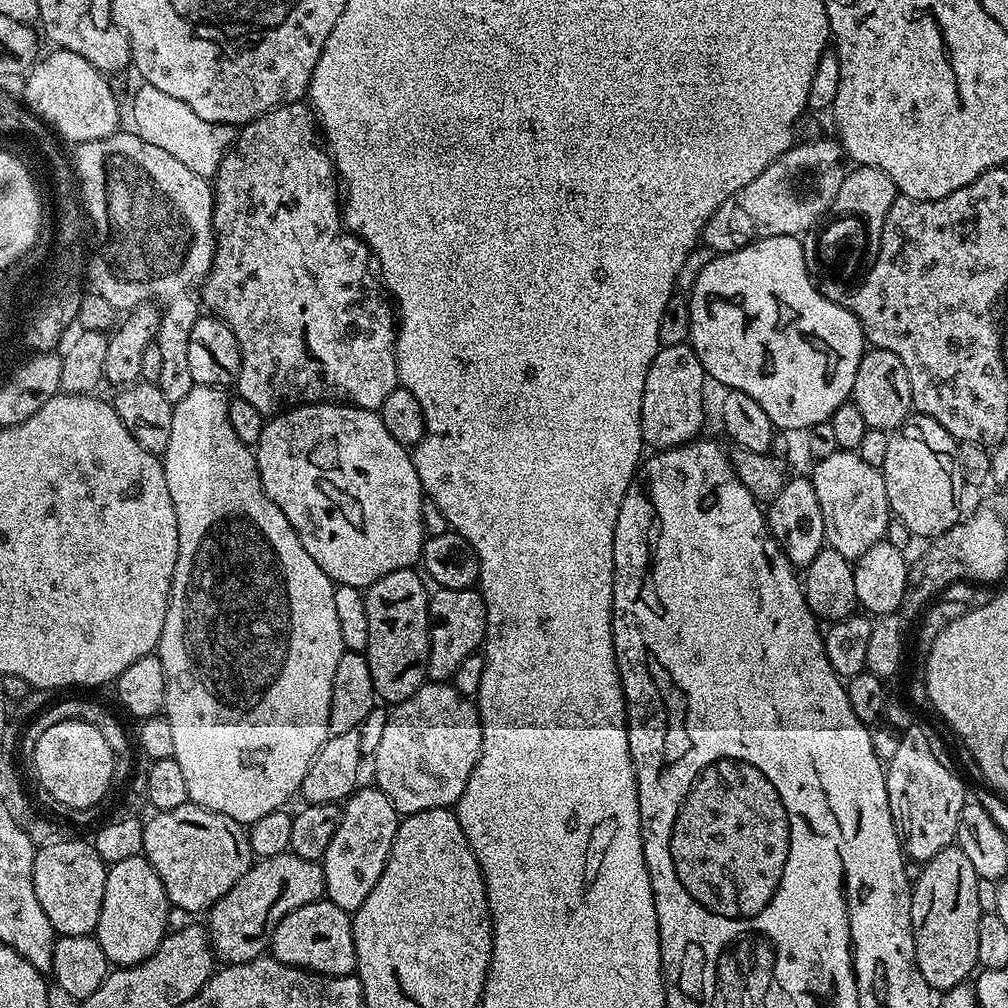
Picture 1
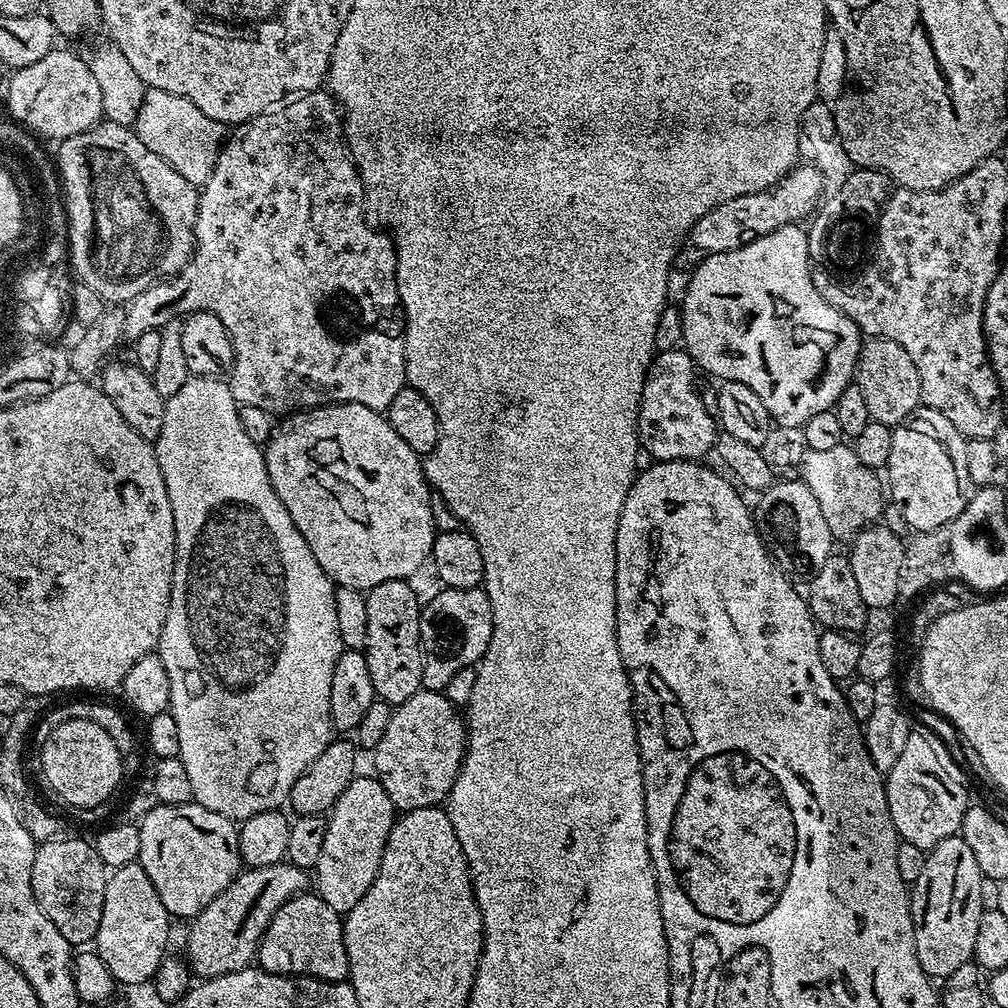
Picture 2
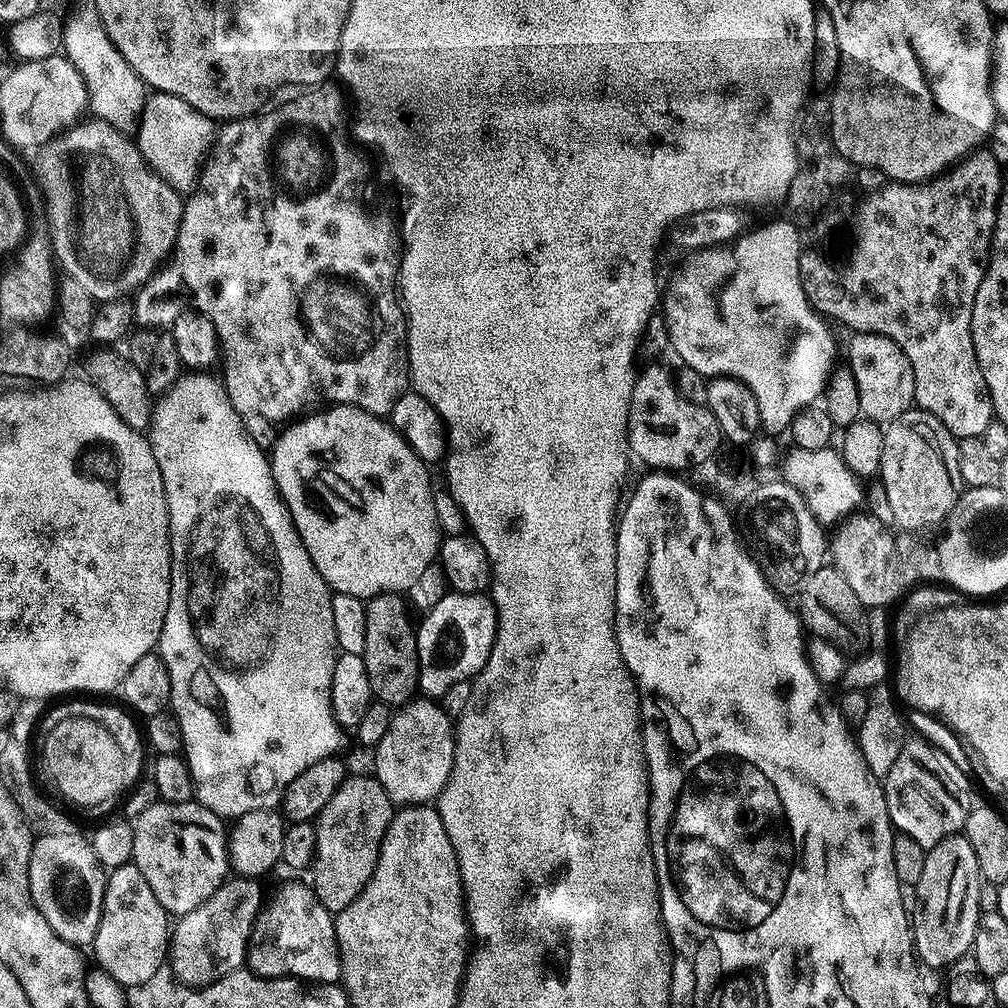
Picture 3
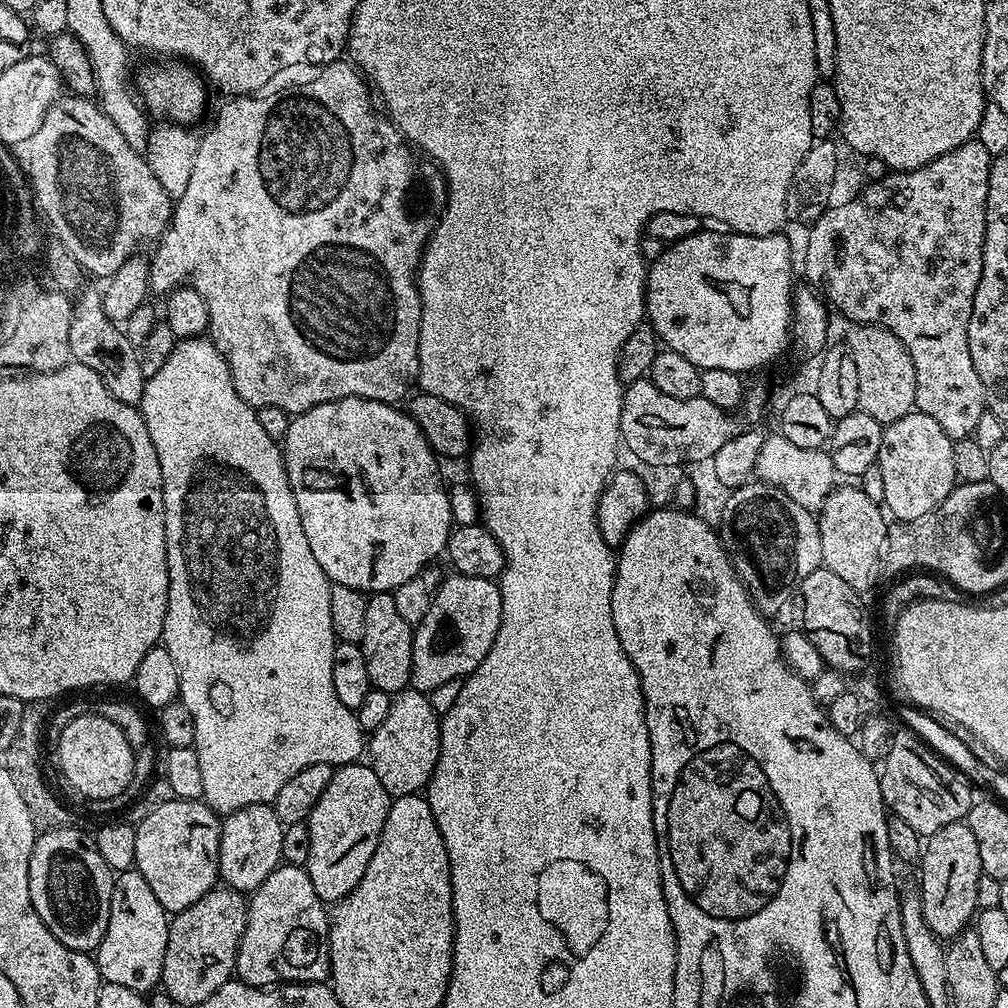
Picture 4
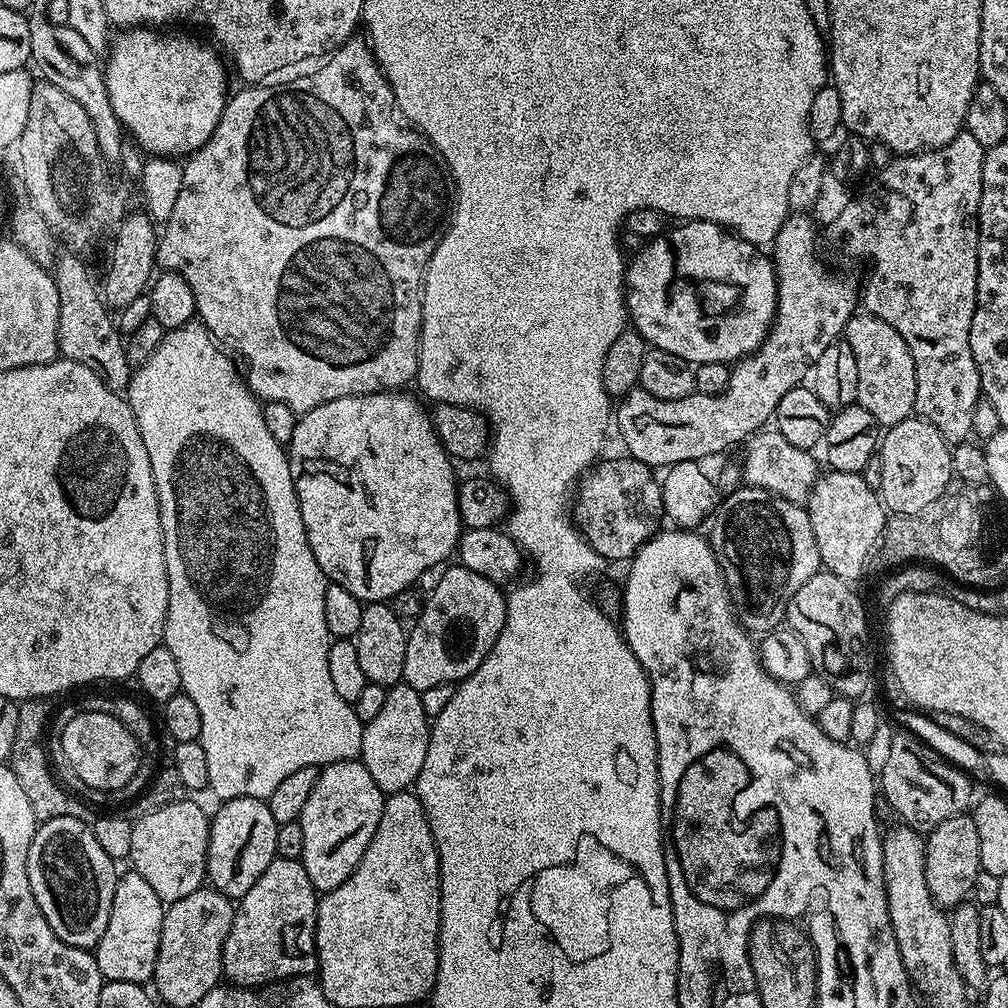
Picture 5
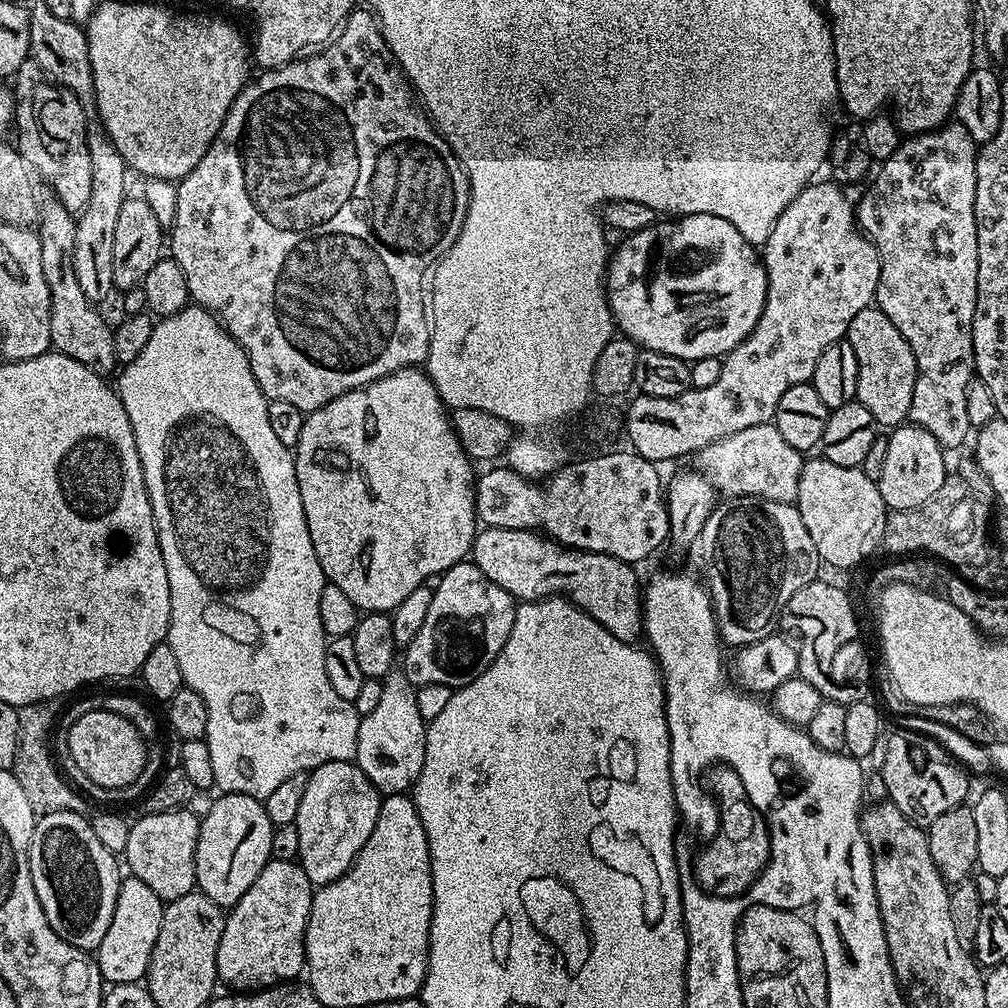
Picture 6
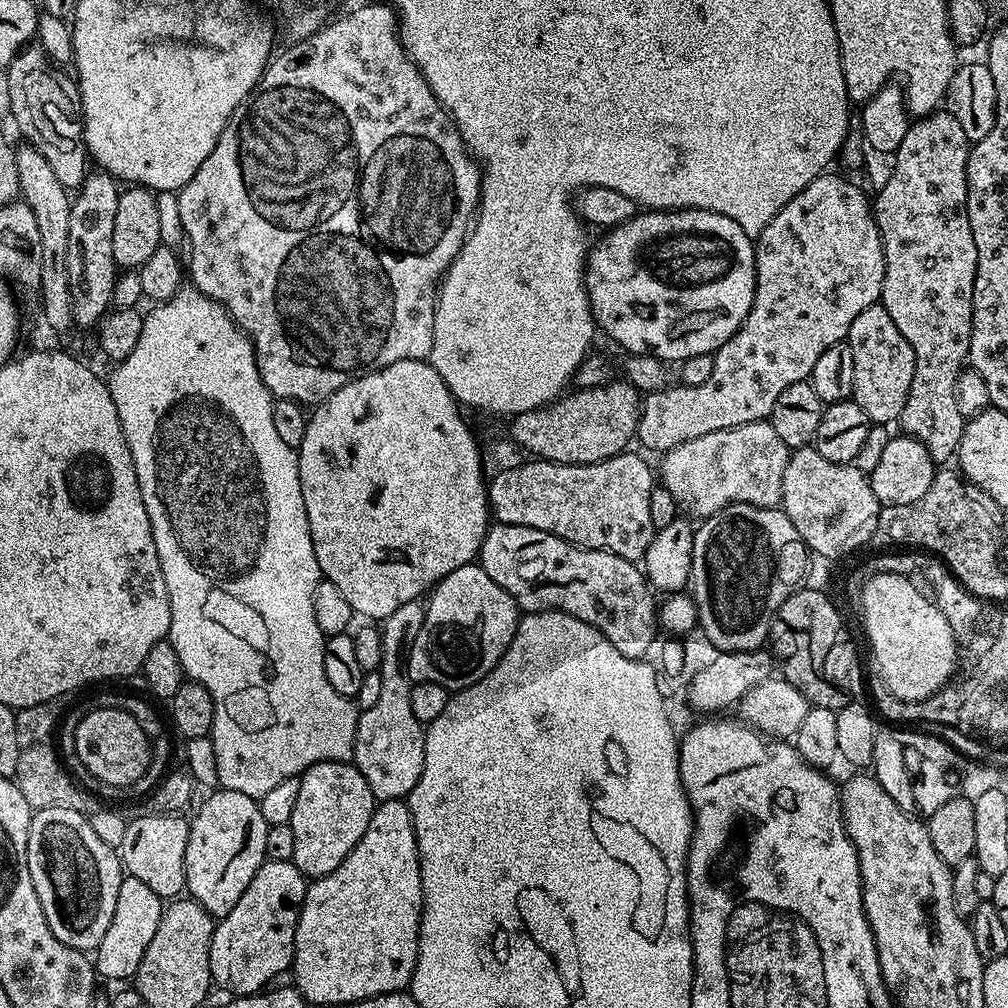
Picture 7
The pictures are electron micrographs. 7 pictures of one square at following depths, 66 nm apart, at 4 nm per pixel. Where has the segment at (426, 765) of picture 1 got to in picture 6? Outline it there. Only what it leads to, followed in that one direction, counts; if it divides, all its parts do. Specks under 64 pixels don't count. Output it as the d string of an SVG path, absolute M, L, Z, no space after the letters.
M393 670L383 677L381 698L370 713L361 715L358 726L358 750L354 763L370 778L370 782L381 794L404 794L415 784L418 774L422 774L422 762L426 758L426 722L418 714L417 685L406 678L402 670Z

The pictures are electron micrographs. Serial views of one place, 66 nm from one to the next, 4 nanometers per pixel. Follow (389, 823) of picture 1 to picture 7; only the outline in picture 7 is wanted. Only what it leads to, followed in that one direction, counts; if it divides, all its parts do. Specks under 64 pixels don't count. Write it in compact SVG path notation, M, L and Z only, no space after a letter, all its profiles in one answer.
M343 760L318 762L305 772L301 772L299 778L298 798L294 801L291 823L294 830L294 854L291 861L298 866L298 870L305 878L325 876L330 874L330 870L338 870L346 854L350 854L350 850L358 846L358 838L366 834L366 826L370 826L370 818L374 814L378 801L376 795L370 790L370 782L366 782L364 775L352 762Z

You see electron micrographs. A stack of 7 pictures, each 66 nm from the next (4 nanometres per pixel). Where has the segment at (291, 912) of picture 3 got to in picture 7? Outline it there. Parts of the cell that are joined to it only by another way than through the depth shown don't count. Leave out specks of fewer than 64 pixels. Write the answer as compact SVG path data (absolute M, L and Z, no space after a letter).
M265 859L264 865L254 874L250 886L246 886L246 894L238 898L234 910L230 914L216 920L216 929L210 938L210 974L212 983L217 989L232 992L233 997L254 996L265 991L273 983L275 976L289 971L294 954L294 930L298 926L298 914L308 889L306 878L298 870L298 866L291 860L274 862Z

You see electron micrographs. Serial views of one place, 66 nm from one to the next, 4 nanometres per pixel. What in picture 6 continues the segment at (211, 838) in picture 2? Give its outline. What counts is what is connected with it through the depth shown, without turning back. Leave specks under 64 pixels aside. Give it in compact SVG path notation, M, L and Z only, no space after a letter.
M183 806L133 819L130 839L126 842L126 850L122 854L127 871L146 882L146 886L150 886L150 890L154 890L154 894L158 894L158 898L165 902L182 898L182 894L196 888L194 850L198 846L201 817L187 810L188 808Z

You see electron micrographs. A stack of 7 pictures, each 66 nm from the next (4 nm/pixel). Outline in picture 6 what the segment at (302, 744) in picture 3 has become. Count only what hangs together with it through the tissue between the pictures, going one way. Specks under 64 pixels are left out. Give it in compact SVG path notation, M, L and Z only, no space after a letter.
M189 306L178 310L178 314L157 319L149 342L132 362L119 369L119 376L120 401L126 406L134 430L162 558L166 562L166 578L170 582L170 626L166 643L178 657L184 687L197 692L202 702L206 702L208 721L203 740L210 750L215 787L220 788L221 793L241 792L263 802L281 782L290 778L290 774L309 773L313 768L335 760L355 761L361 715L356 712L353 701L338 698L334 686L330 686L330 678L326 678L326 637L318 614L318 598L322 598L326 581L318 554L314 554L314 542L310 542L310 530L302 510L302 494L298 494L294 452L278 442L270 427L270 418L266 414L269 399L254 378L248 356L211 312L199 306Z

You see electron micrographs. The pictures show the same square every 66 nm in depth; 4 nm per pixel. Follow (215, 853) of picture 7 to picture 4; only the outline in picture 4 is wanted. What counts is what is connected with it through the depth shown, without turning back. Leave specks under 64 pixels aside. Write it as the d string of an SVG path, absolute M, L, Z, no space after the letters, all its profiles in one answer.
M251 804L237 812L227 813L220 822L219 879L236 892L255 892L282 863L280 855L284 829L285 825L280 823L271 804Z

